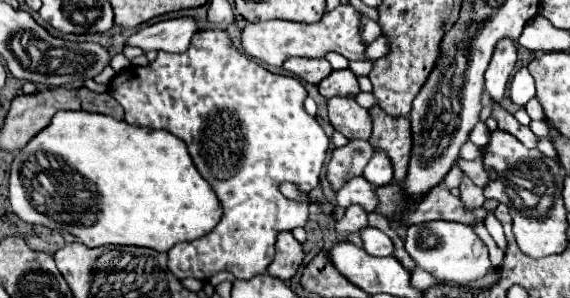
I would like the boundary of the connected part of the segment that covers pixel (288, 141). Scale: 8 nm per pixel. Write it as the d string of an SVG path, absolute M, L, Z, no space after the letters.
M201 28L193 34L191 38L191 46L187 52L183 54L169 54L169 52L159 52L157 54L157 60L153 60L149 66L145 68L137 68L137 66L129 66L125 70L121 70L111 82L109 82L109 94L125 108L125 122L127 124L133 124L133 126L147 126L147 128L161 128L161 130L167 130L171 134L175 134L177 138L181 138L185 144L187 144L187 150L199 170L199 174L213 186L215 194L219 196L221 200L221 206L223 206L223 218L221 222L209 232L205 234L201 240L193 240L193 242L181 242L181 244L175 244L171 250L169 250L169 270L173 270L173 274L179 278L179 280L185 280L189 276L201 280L201 282L207 282L213 274L217 272L231 272L235 278L239 280L251 280L253 276L257 274L265 274L267 272L267 266L273 262L273 254L275 254L275 242L277 242L277 234L283 232L283 230L293 230L297 226L305 226L307 222L307 216L309 216L309 202L305 200L289 200L285 198L281 192L279 192L279 184L281 182L293 182L299 192L303 194L309 194L317 184L319 184L319 172L321 172L321 166L323 166L323 160L325 160L325 154L327 154L327 148L329 148L329 138L327 134L323 132L323 128L319 126L319 122L309 116L305 110L303 110L303 100L307 98L307 92L303 88L303 84L293 78L293 76L279 76L279 74L271 74L269 70L265 70L263 66L259 66L255 60L251 60L247 54L243 54L239 48L233 46L229 34L225 30L219 30L219 28Z

